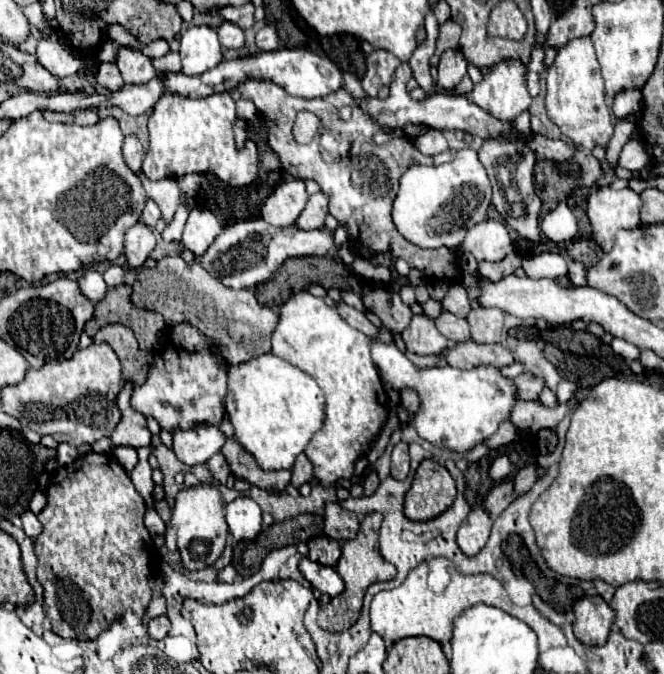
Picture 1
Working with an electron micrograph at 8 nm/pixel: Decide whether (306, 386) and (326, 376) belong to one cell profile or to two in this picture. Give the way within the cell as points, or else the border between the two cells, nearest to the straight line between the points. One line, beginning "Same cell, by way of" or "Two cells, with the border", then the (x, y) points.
Two cells, with the border (279, 358), (287, 360), (293, 366), (297, 366), (297, 368), (310, 374), (318, 382), (320, 389), (324, 390), (326, 397), (326, 416), (324, 422)

